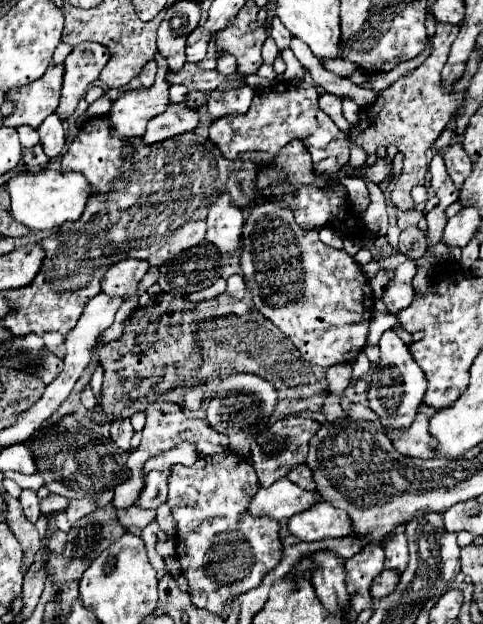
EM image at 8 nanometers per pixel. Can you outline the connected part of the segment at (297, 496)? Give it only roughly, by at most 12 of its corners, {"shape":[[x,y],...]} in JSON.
{"shape":[[283,478],[249,500],[251,516],[277,522],[317,502]]}

